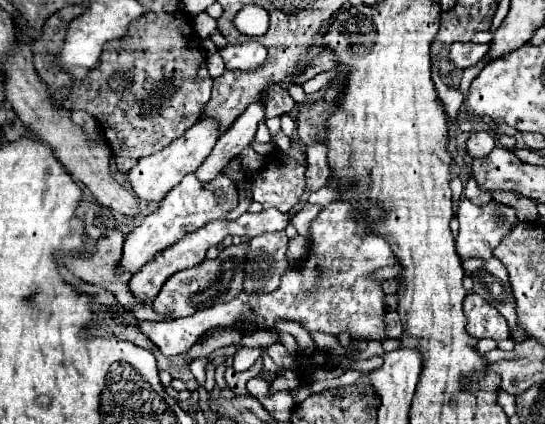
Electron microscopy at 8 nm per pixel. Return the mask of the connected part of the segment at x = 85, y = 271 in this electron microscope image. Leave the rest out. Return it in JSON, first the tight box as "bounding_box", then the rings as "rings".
{"bounding_box":[63,229,169,321],"rings":[[[107,229],[105,235],[97,239],[95,249],[93,249],[91,253],[67,255],[63,261],[65,261],[65,267],[67,267],[75,277],[83,279],[85,283],[97,285],[97,287],[101,287],[101,289],[105,289],[105,291],[109,291],[109,293],[113,293],[113,295],[117,297],[117,301],[119,301],[123,307],[131,309],[137,319],[147,319],[147,321],[155,321],[155,319],[157,319],[157,321],[163,321],[163,319],[169,319],[169,317],[165,317],[165,315],[155,313],[155,311],[151,309],[151,305],[143,305],[143,303],[133,301],[135,297],[133,297],[133,293],[127,289],[127,283],[129,283],[129,279],[131,279],[129,273],[123,273],[123,275],[115,275],[115,273],[113,273],[113,271],[115,271],[115,265],[119,263],[119,257],[121,257],[121,247],[123,247],[123,233],[117,231],[117,229]]]}

